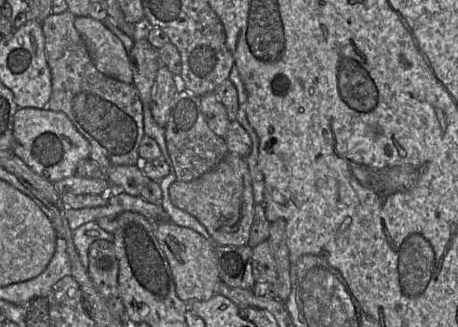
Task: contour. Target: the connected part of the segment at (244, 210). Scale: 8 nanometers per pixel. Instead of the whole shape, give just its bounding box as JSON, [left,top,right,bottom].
[169,152,254,246]

